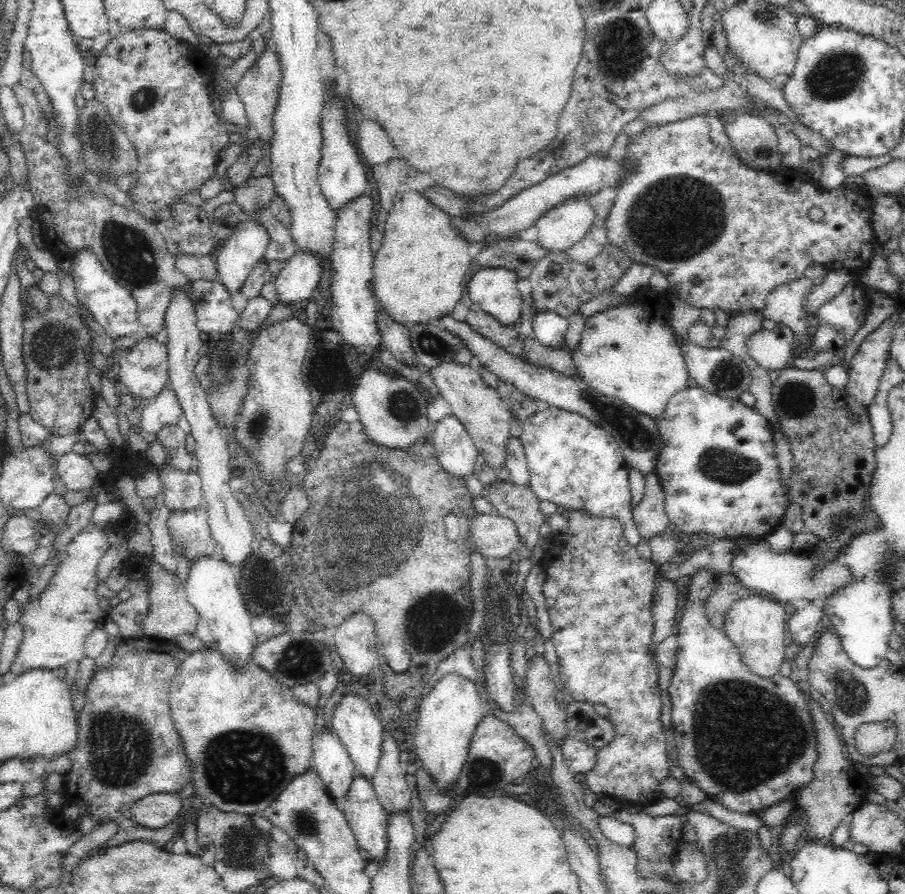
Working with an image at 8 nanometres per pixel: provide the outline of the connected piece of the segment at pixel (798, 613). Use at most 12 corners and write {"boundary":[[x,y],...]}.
{"boundary":[[813,602],[787,620],[796,646],[813,639],[824,615]]}

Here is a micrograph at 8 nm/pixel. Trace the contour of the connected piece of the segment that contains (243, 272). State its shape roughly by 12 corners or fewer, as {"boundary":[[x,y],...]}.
{"boundary":[[252,218],[219,248],[216,268],[238,294],[263,260],[268,232]]}

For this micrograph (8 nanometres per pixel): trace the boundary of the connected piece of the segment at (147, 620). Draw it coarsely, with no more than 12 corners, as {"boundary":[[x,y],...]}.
{"boundary":[[149,561],[145,638],[174,640],[199,614],[176,574]]}

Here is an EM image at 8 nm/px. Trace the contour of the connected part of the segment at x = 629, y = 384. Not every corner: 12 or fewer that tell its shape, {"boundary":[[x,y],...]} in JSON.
{"boundary":[[671,291],[585,317],[576,378],[658,418],[691,383]]}

